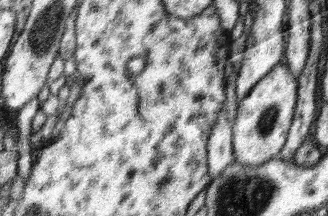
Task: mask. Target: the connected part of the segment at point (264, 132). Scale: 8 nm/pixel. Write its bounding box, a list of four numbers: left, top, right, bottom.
[232,66,298,168]

